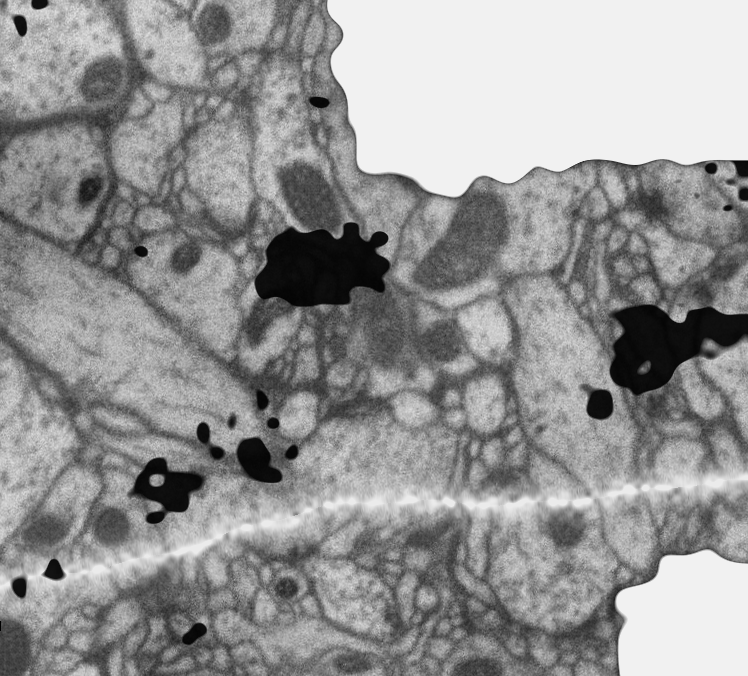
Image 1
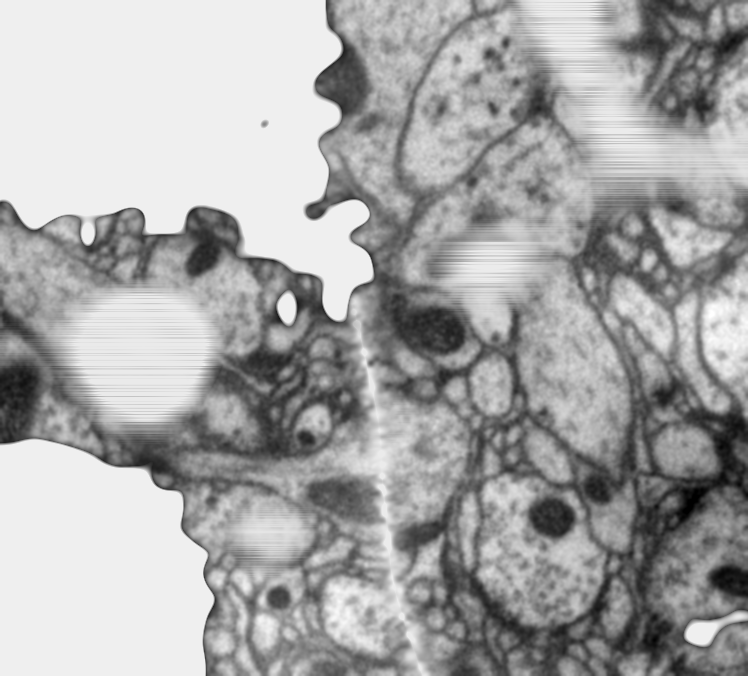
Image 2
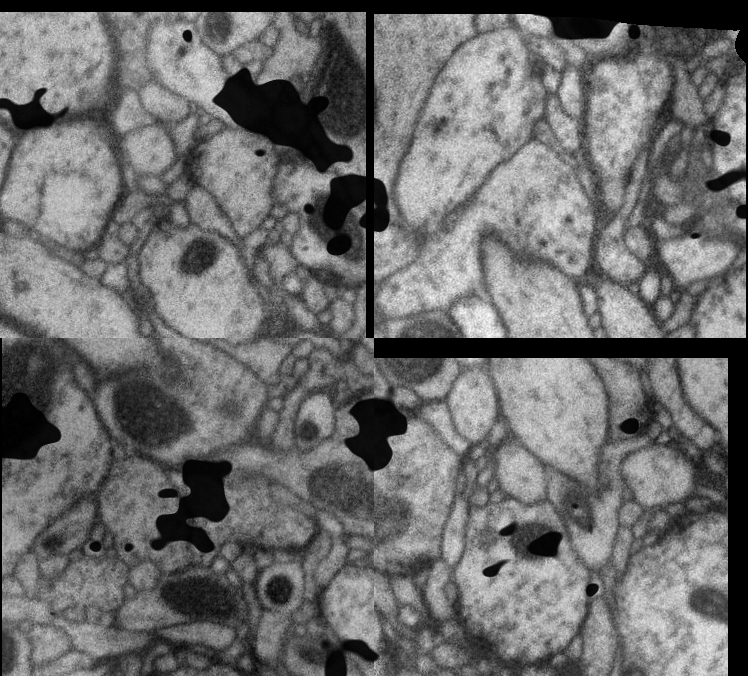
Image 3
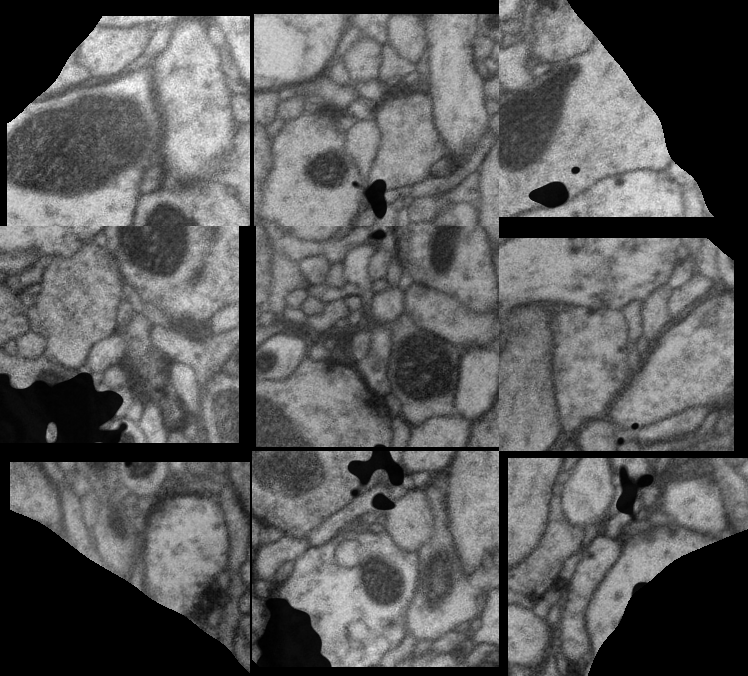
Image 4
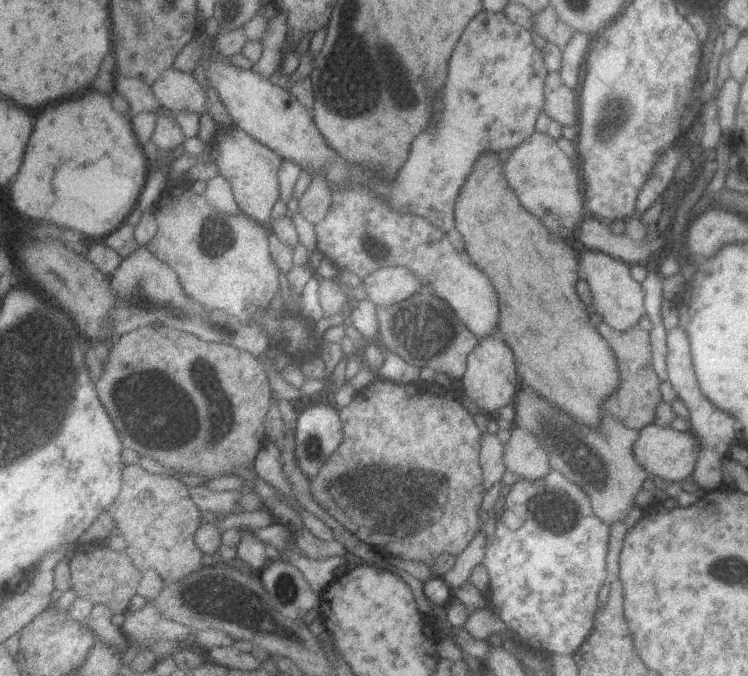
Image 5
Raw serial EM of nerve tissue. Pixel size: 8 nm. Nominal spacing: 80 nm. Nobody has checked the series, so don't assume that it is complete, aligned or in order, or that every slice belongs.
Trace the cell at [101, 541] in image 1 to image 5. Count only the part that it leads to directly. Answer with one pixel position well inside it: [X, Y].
[156, 515]

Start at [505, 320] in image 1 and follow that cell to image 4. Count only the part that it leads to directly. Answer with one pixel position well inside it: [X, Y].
[479, 370]

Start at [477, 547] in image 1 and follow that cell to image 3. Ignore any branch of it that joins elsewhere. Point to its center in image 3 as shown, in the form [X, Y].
[453, 545]

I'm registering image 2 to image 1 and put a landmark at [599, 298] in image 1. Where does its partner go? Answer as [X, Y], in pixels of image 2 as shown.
[607, 289]

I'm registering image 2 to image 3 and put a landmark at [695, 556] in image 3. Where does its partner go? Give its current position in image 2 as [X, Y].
[713, 529]

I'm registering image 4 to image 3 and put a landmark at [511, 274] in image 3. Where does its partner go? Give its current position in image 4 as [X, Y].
[514, 391]

